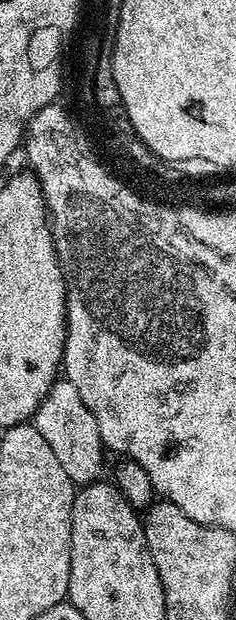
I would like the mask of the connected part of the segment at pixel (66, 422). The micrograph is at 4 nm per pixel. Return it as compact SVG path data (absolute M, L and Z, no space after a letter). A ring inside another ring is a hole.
M60 378L54 382L34 412L32 423L36 430L40 430L44 442L52 446L52 454L56 454L61 468L67 472L73 484L92 484L101 477L98 475L102 472L104 445L100 430L96 430L96 418L92 418L92 410L84 406L84 398L80 398L70 380Z

